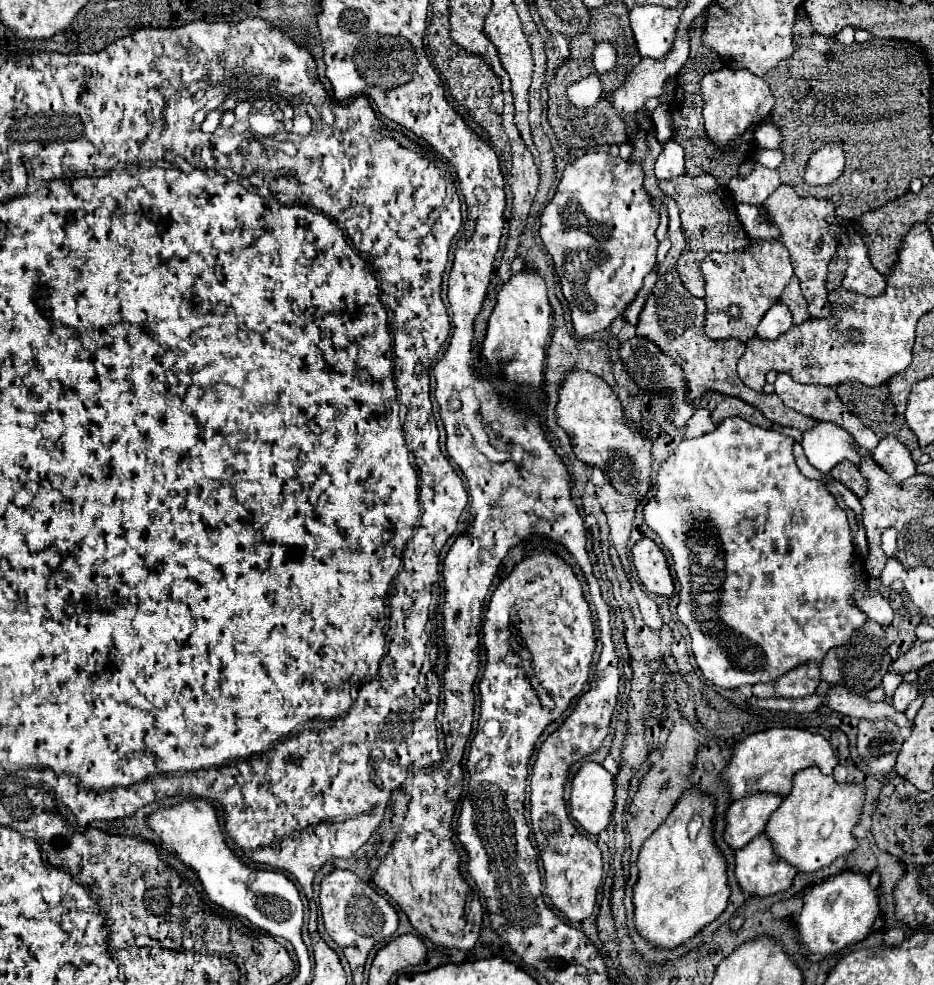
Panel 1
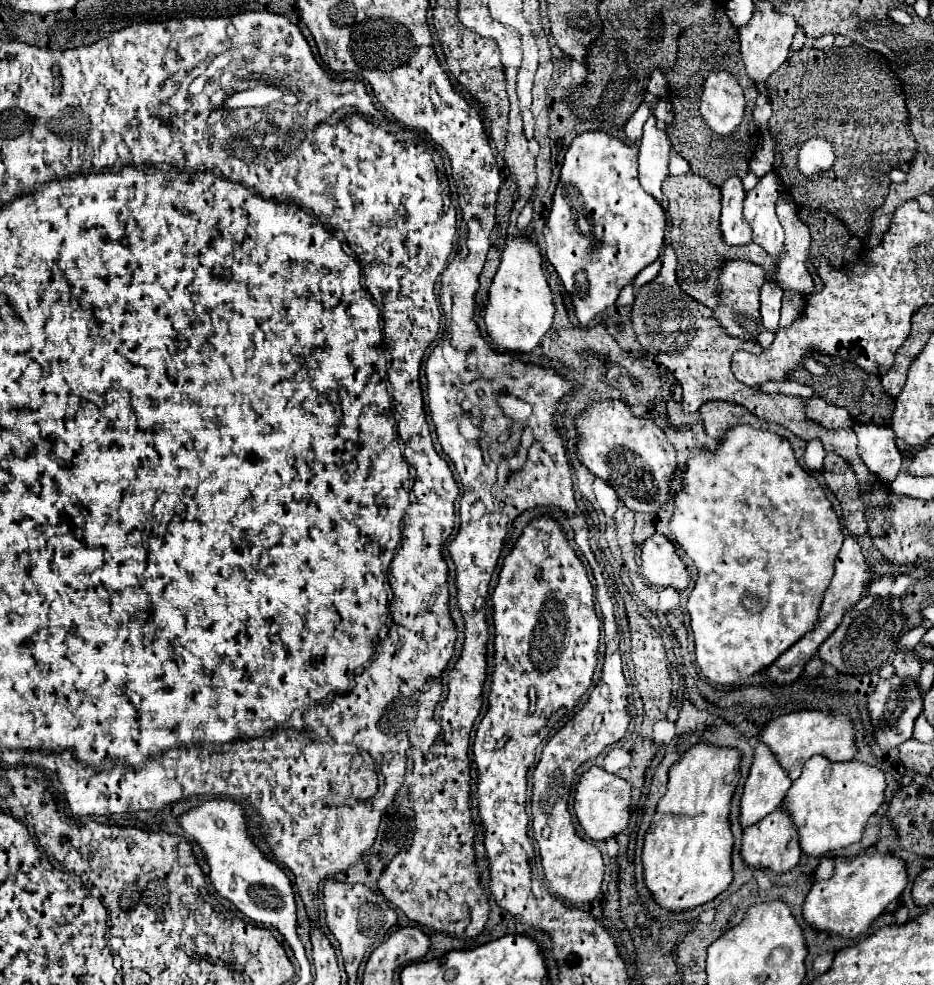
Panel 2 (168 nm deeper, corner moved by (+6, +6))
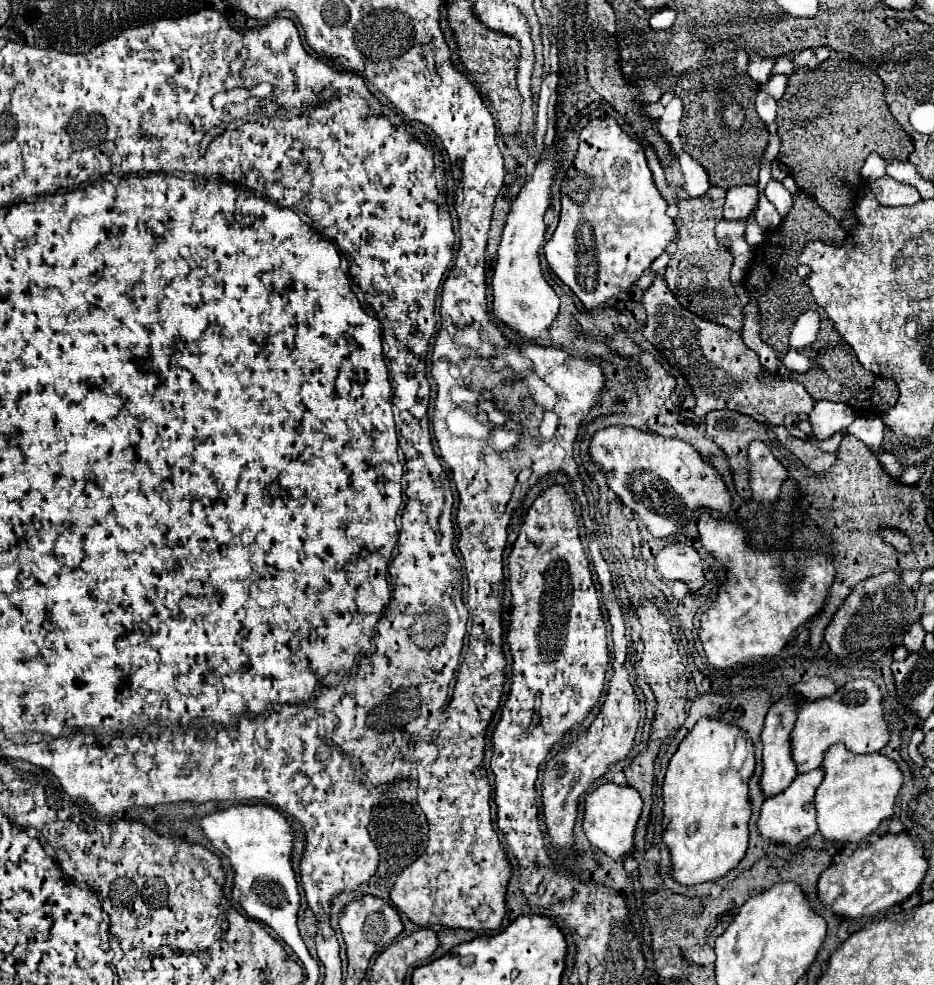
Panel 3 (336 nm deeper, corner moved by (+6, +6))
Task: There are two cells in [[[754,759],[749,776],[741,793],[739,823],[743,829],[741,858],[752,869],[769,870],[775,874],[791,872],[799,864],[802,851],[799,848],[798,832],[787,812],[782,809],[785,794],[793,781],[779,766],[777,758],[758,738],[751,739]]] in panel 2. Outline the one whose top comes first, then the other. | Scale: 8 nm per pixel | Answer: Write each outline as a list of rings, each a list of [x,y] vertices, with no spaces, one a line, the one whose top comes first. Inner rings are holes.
[[[752,738],[751,744],[752,748],[754,748],[754,759],[749,769],[749,776],[743,785],[740,801],[741,805],[739,805],[741,808],[739,823],[741,823],[740,825],[743,830],[745,830],[747,826],[759,823],[759,821],[767,817],[769,813],[772,813],[774,809],[780,807],[784,801],[785,794],[793,784],[793,781],[787,776],[787,773],[779,766],[777,758],[773,756],[773,753],[767,745],[762,744],[758,738]]]
[[[782,806],[777,807],[755,825],[743,830],[741,841],[741,858],[752,869],[769,870],[775,874],[791,872],[799,864],[802,851],[799,848],[798,832]]]

